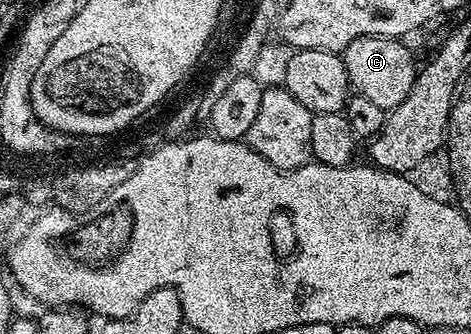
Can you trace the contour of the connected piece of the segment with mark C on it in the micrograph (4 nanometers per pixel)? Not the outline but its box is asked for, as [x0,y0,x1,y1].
[341,37,417,111]

